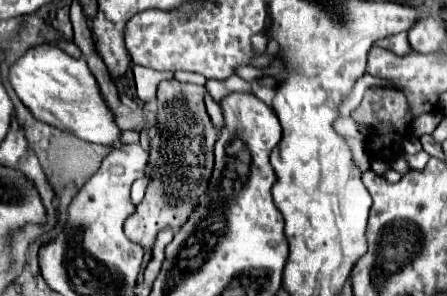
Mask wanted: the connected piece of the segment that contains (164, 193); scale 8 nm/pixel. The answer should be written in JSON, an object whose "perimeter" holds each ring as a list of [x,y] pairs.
{"perimeter":[[[178,80],[160,82],[158,86],[156,128],[160,132],[150,140],[150,186],[144,200],[136,206],[136,212],[124,224],[126,236],[132,242],[140,244],[144,250],[152,248],[156,234],[162,228],[170,226],[174,232],[180,230],[180,226],[192,214],[192,202],[208,188],[218,132],[206,114],[204,94],[204,86],[182,84]]]}

